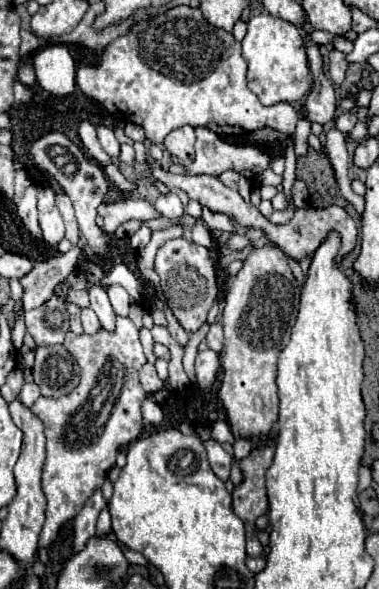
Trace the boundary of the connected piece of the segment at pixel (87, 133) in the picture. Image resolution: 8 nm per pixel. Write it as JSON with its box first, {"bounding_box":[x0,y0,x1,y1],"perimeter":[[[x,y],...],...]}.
{"bounding_box":[78,121,110,167],"perimeter":[[[82,121],[80,127],[78,127],[78,135],[80,135],[84,147],[88,149],[88,153],[98,161],[98,165],[100,165],[100,167],[106,167],[106,165],[110,163],[110,155],[106,155],[106,153],[102,151],[102,147],[100,147],[100,143],[98,143],[98,139],[96,139],[96,129],[94,129],[94,125],[88,123],[88,121]]]}

